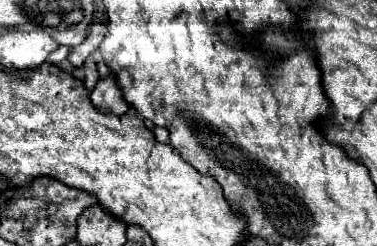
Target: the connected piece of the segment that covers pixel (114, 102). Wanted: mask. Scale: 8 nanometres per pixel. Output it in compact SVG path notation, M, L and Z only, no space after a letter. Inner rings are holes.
M114 75L100 79L90 97L94 101L94 107L102 109L104 113L122 113L124 115L130 109L130 105L122 97L122 89L118 89L118 83L114 81Z

